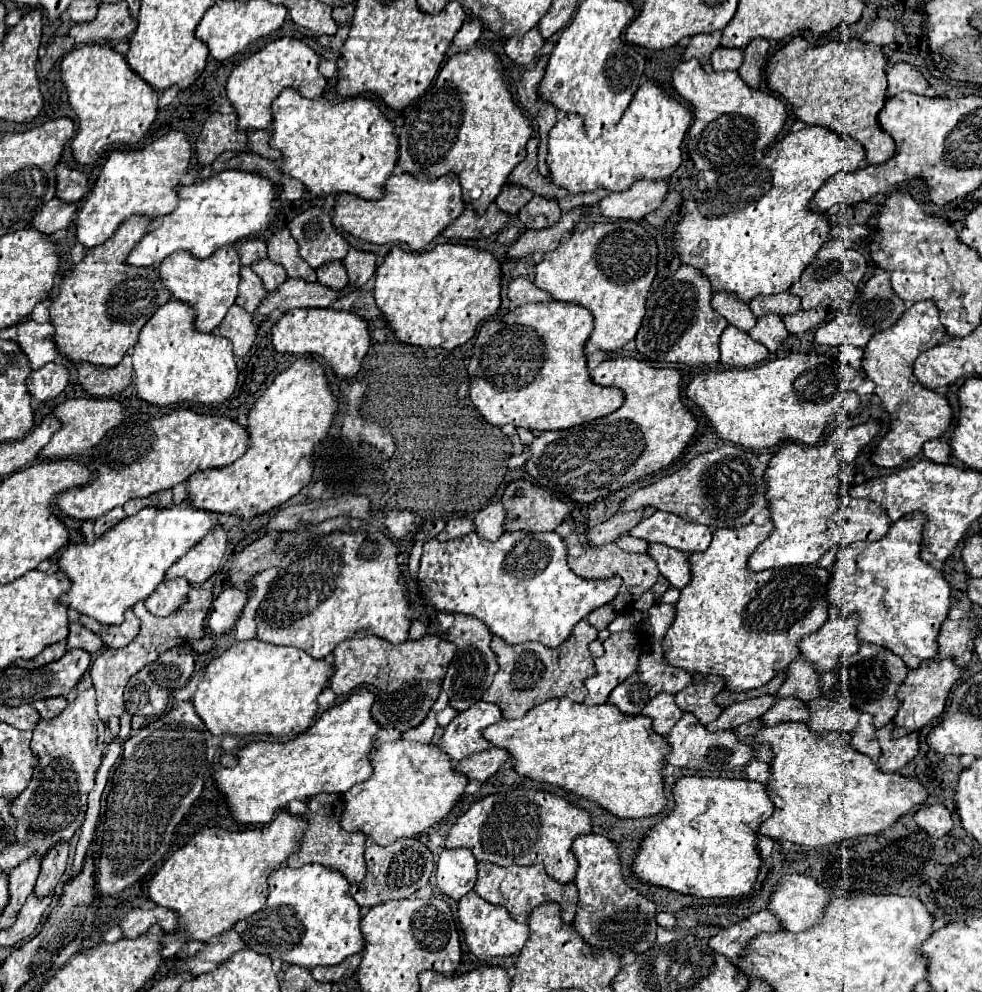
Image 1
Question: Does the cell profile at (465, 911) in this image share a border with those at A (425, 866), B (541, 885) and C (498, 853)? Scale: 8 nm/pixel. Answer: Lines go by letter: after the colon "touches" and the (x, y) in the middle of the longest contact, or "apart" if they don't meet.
A: apart
B: touches (499, 906)
C: apart

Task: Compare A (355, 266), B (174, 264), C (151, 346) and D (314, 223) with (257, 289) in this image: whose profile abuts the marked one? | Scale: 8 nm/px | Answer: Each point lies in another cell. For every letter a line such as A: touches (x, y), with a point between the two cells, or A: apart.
A: apart
B: touches (238, 284)
C: apart
D: apart

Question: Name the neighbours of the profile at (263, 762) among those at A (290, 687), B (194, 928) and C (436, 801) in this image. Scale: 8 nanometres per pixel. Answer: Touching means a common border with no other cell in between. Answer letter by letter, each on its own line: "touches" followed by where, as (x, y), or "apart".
A: touches (307, 727)
B: touches (269, 821)
C: touches (370, 774)

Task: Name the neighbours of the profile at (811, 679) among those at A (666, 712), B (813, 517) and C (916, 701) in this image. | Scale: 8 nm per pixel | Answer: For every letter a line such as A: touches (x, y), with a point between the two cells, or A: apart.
A: apart
B: apart
C: apart

